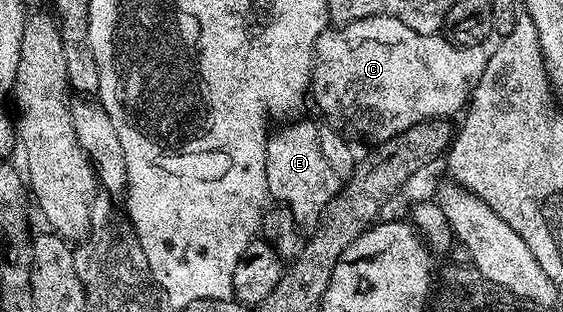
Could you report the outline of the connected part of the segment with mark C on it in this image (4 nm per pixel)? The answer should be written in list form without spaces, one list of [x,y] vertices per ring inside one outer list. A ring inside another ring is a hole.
[[[389,16],[329,26],[316,43],[310,96],[316,99],[321,114],[328,119],[325,120],[327,127],[348,138],[361,136],[372,140],[368,142],[389,140],[423,120],[455,117],[455,112],[459,113],[467,105],[488,61],[489,49],[480,44],[483,43],[453,42],[440,34],[427,36]]]

